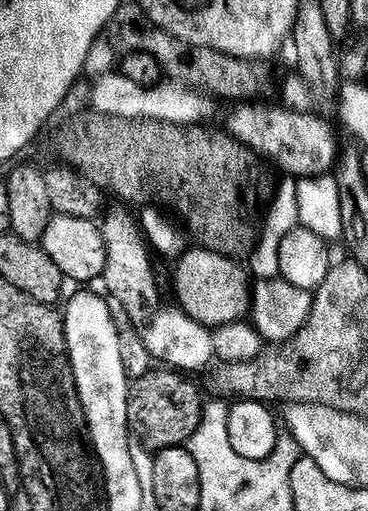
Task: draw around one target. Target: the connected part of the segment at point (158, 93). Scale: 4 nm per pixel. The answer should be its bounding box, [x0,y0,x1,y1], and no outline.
[91,70,213,126]

